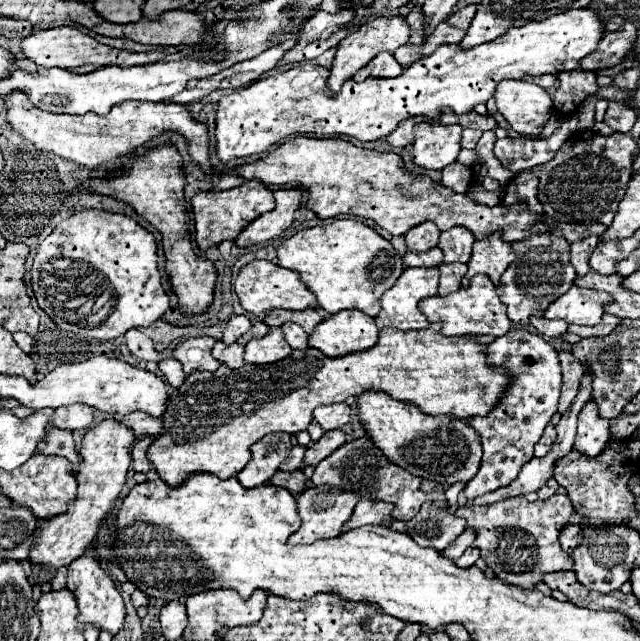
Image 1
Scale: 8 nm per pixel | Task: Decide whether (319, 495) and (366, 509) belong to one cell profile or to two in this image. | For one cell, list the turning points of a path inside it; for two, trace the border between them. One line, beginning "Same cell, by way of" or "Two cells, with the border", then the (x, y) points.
Two cells, with the border (342, 533), (343, 526), (351, 519), (351, 516), (353, 515), (353, 510), (355, 509), (355, 506), (359, 503), (359, 499)

